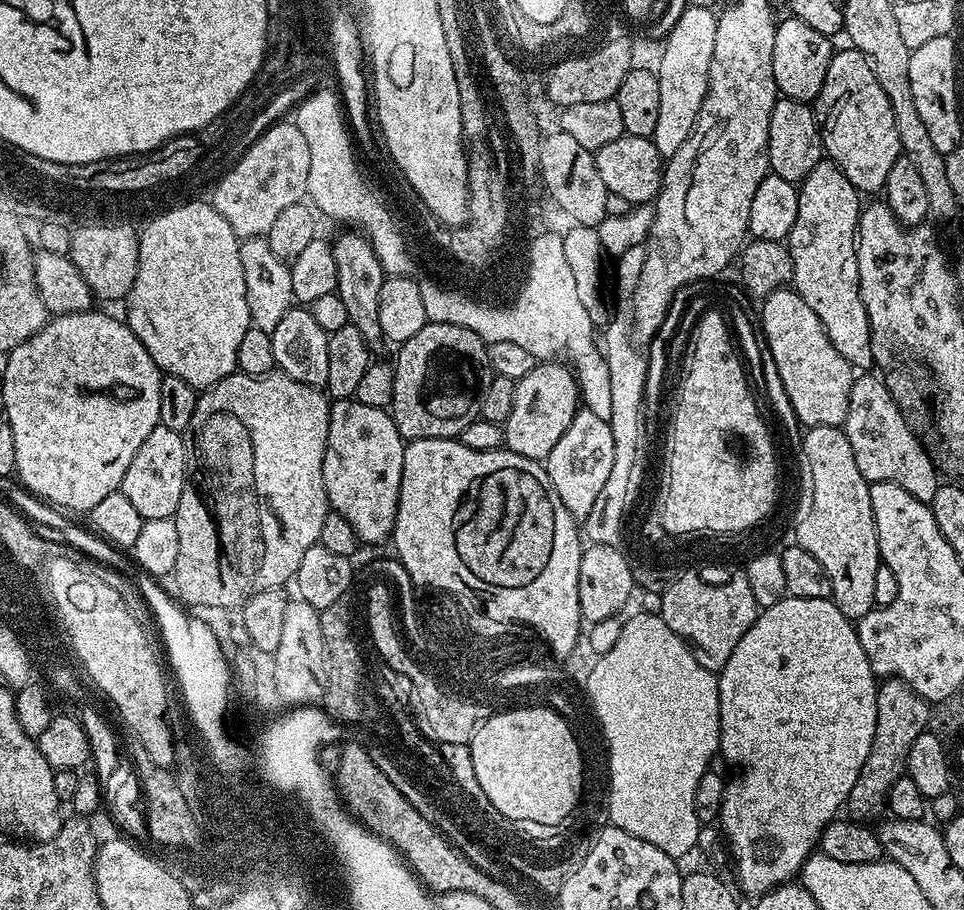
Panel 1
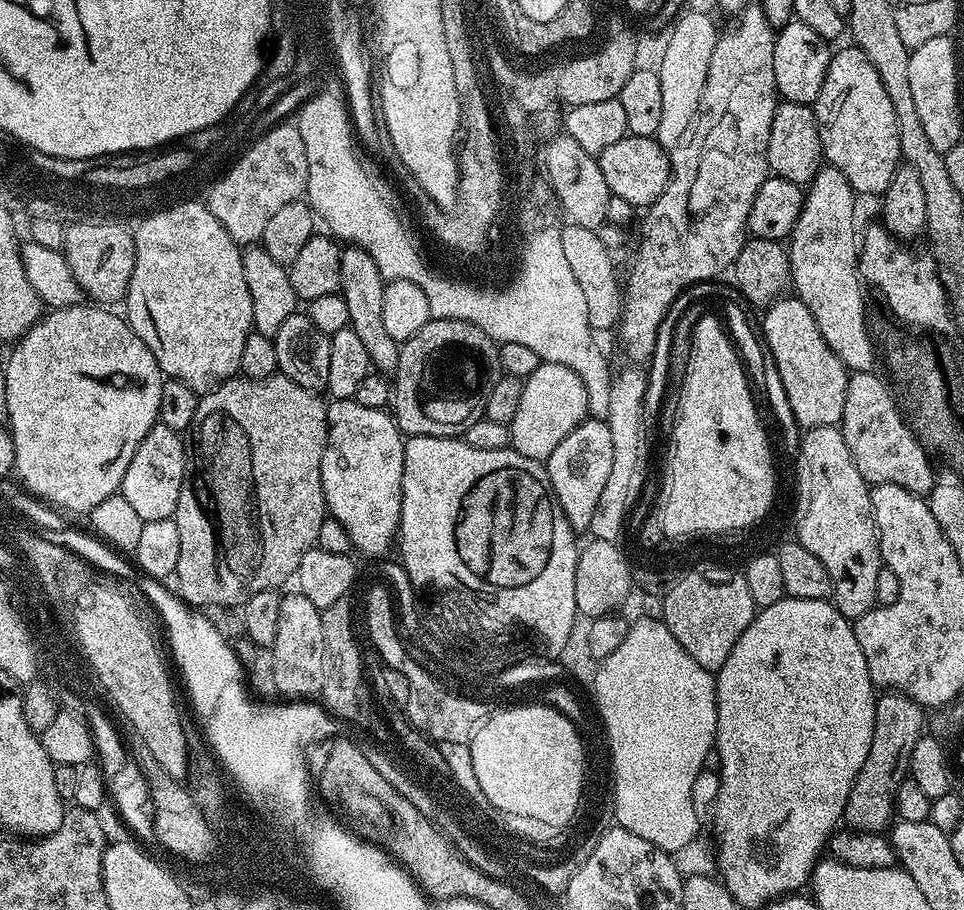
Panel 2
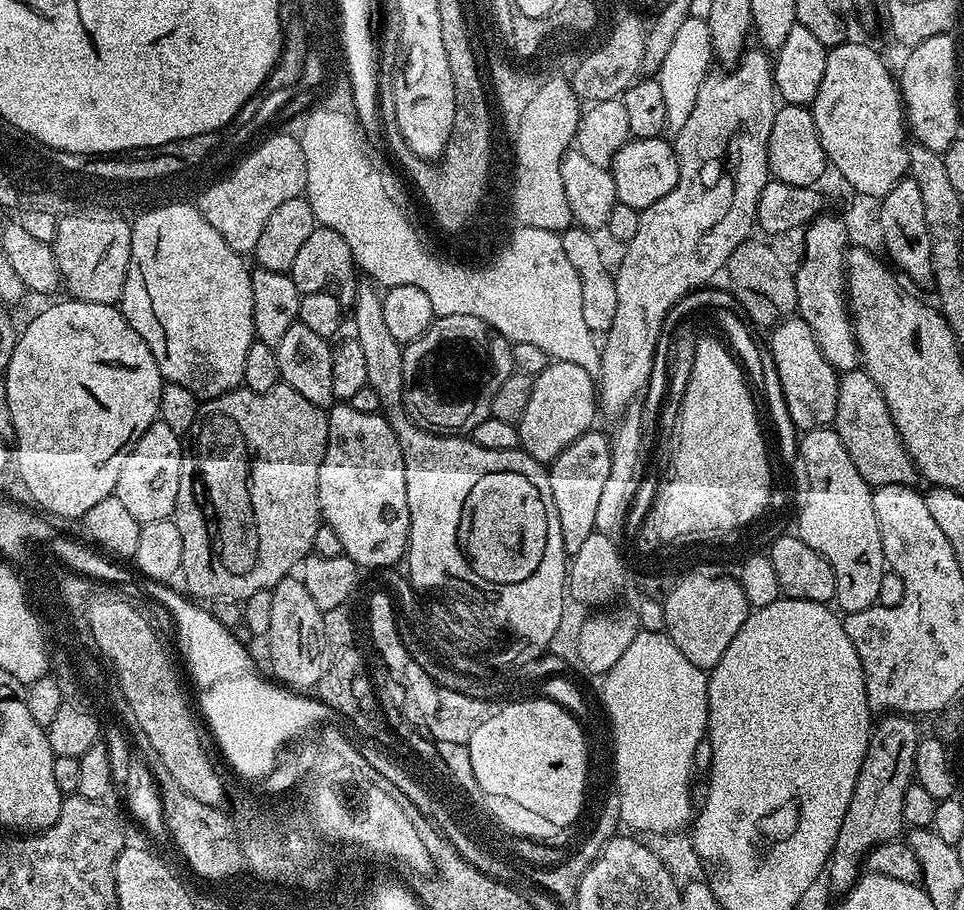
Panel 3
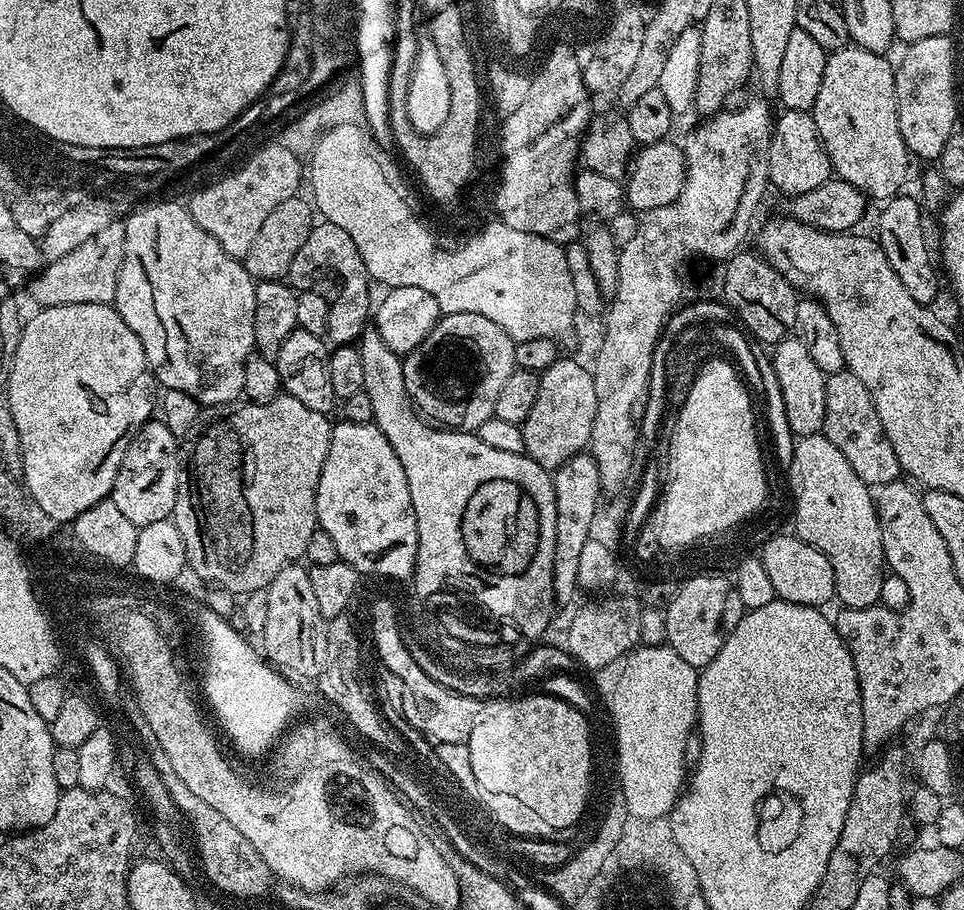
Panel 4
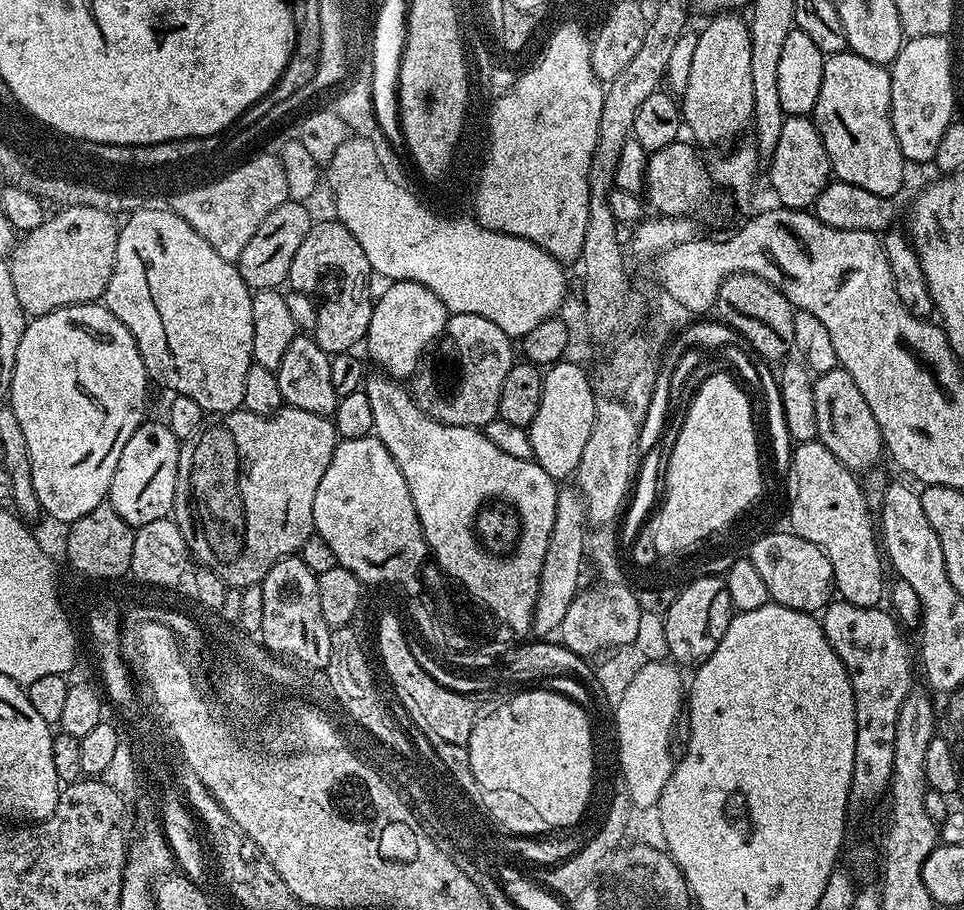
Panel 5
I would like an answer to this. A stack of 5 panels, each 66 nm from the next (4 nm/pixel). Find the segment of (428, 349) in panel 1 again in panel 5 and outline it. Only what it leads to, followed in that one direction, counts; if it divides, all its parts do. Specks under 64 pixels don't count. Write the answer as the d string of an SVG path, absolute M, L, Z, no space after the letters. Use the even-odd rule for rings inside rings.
M451 313L444 327L444 335L434 348L436 360L432 354L425 355L411 377L410 391L413 402L427 416L438 422L482 430L490 421L499 417L498 398L502 398L502 382L506 382L506 374L510 374L514 363L512 344L514 344L513 337L506 335L502 326L490 322L490 318L482 318L482 314Z

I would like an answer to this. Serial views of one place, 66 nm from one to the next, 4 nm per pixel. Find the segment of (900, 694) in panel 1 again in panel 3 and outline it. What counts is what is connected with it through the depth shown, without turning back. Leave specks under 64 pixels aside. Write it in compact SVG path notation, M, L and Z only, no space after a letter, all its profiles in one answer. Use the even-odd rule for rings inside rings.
M884 714L875 721L872 736L868 739L868 753L862 762L862 770L858 770L858 782L854 782L854 794L850 794L850 806L846 806L846 814L842 818L842 830L838 830L838 838L832 847L828 859L826 880L836 894L849 892L862 875L862 857L879 844L885 844L899 837L906 825L902 818L902 794L914 782L912 760L916 756L916 745L922 739L922 732L908 714Z

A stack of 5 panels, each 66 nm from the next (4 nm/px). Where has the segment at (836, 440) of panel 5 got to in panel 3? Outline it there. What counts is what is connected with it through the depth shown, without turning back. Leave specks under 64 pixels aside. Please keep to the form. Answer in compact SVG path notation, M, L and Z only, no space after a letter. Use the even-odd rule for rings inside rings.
M863 367L840 376L834 427L838 438L842 438L842 446L846 446L846 454L850 454L850 462L858 466L858 474L862 474L868 485L881 488L887 484L912 486L917 483L916 463L900 441L894 418L890 418L890 410L886 406L886 398L882 398L882 390L878 390L874 378L870 378Z

